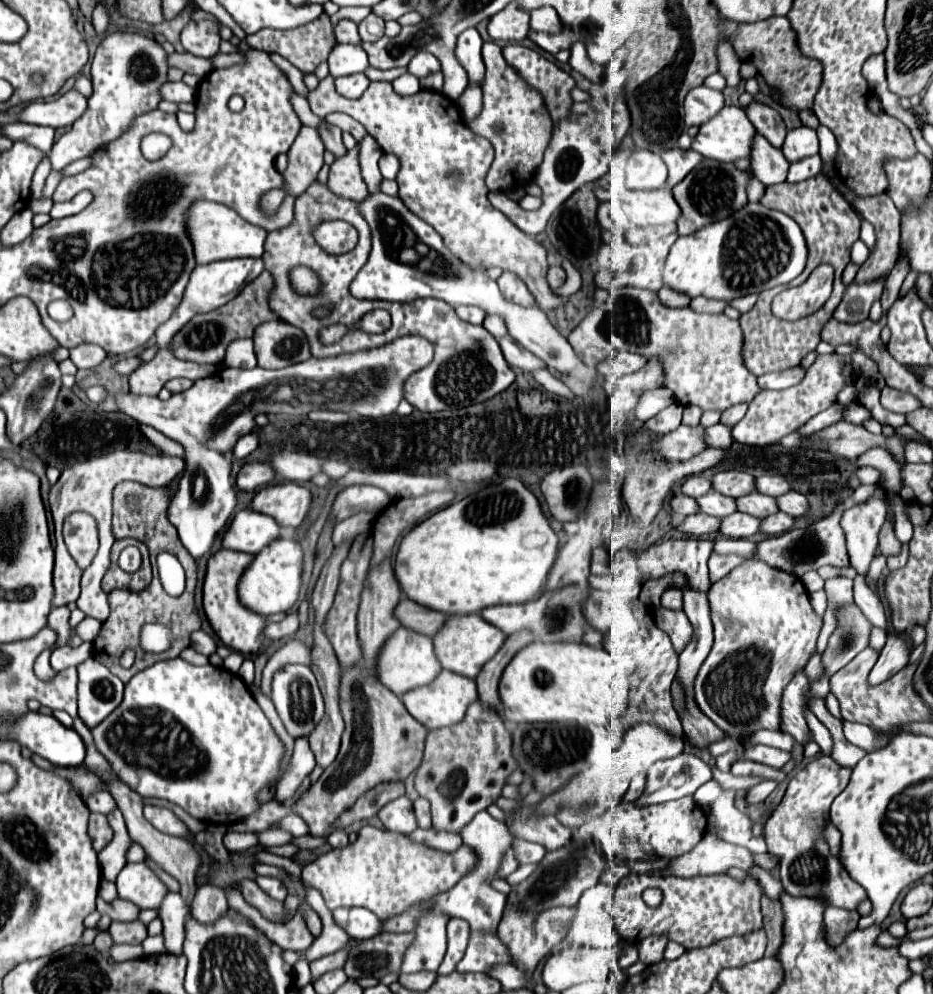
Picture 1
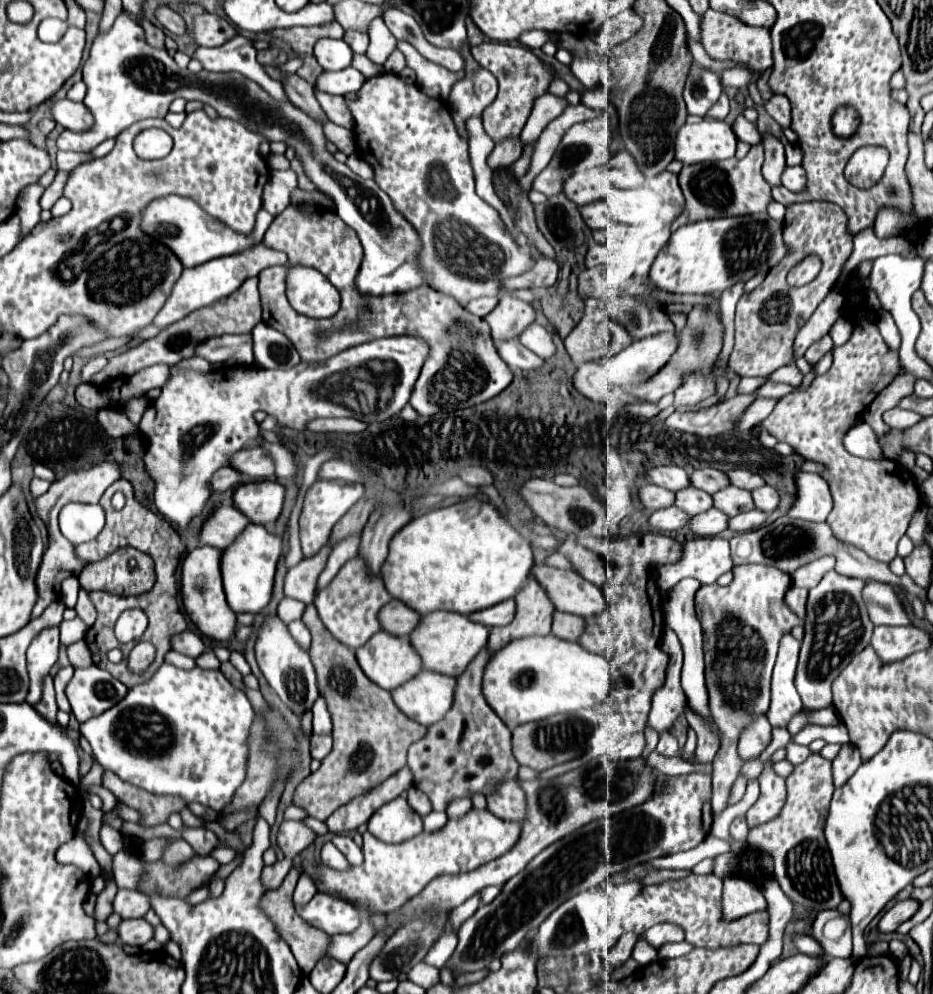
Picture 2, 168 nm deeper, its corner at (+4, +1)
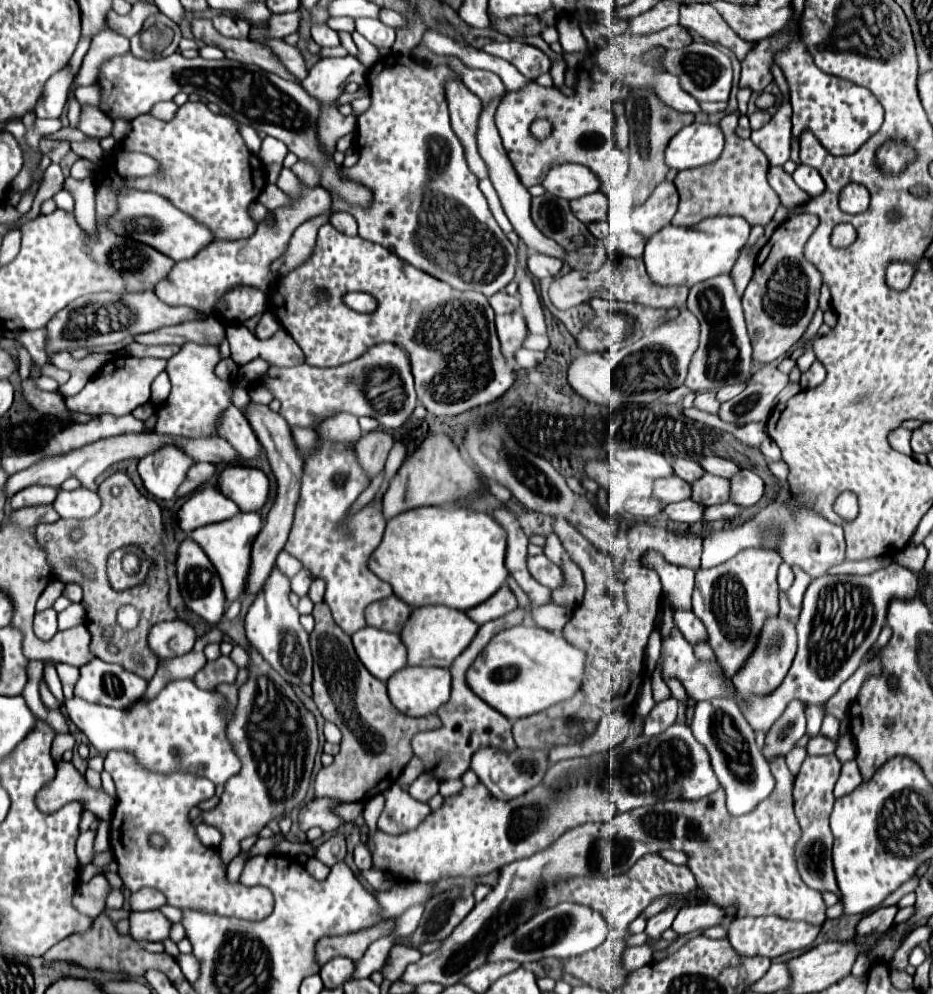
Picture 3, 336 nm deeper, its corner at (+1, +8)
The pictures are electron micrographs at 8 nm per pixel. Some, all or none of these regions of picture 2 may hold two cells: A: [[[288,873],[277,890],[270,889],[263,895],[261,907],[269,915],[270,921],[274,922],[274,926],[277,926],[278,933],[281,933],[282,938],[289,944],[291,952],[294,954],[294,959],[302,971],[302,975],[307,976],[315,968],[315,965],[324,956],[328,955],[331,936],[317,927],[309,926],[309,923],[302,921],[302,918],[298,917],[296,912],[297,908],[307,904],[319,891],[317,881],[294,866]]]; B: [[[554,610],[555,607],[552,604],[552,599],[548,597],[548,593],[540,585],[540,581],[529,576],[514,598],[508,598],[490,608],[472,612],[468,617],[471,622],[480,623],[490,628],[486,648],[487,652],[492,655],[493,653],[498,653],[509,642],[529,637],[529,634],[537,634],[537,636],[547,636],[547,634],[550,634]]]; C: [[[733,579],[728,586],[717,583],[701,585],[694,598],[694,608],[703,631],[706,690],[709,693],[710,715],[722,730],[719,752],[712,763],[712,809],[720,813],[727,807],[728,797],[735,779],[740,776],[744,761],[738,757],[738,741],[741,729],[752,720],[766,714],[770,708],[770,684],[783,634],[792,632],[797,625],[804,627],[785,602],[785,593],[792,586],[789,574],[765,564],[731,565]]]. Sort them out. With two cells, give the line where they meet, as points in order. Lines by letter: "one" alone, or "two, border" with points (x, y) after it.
A: two, border (302, 873), (297, 878), (292, 894), (293, 904), (296, 908)
B: two, border (514, 598), (515, 612), (513, 618), (504, 625), (490, 628)
C: one

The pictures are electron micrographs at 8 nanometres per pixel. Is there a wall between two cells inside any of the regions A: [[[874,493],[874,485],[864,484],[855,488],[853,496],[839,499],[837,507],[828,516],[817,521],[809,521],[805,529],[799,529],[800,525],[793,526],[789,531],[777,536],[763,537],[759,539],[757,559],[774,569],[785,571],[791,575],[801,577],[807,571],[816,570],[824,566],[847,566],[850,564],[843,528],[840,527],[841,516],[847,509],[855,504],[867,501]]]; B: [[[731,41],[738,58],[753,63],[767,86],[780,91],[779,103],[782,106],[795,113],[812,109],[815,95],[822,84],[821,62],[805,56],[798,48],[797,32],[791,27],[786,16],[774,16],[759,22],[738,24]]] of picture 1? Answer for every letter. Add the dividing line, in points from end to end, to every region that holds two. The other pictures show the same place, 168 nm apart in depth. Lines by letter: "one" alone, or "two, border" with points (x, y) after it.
A: one
B: one

